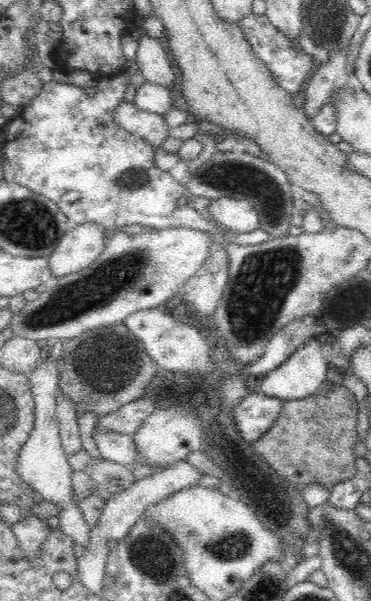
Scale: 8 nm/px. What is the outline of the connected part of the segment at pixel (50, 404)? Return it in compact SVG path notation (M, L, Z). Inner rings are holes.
M48 357L42 359L38 368L28 377L30 388L35 402L35 421L34 430L31 432L31 437L21 450L19 459L17 460L17 473L19 477L31 485L33 490L41 494L42 500L54 502L59 509L59 529L69 538L74 540L74 544L87 546L89 536L91 536L92 528L87 525L83 512L78 504L73 501L73 469L69 464L69 458L63 451L63 446L60 440L60 426L56 418L56 406L59 370L57 361Z

